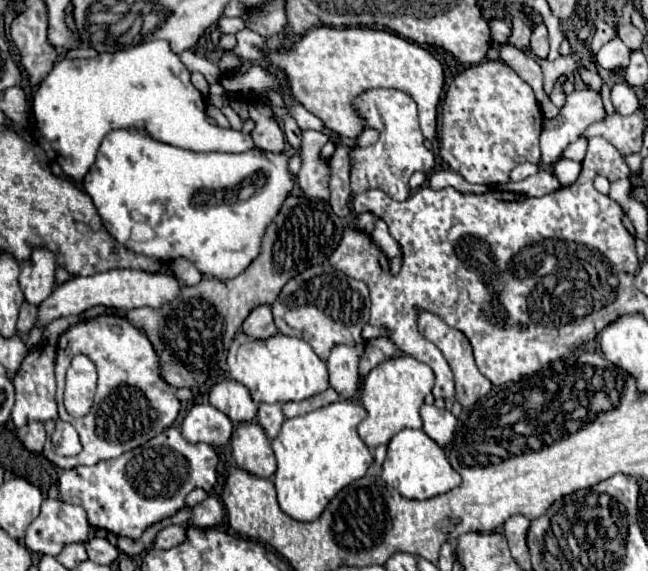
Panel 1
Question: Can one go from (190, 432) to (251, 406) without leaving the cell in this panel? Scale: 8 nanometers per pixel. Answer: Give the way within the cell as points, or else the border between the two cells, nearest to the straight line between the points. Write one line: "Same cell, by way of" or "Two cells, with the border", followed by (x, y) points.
Two cells, with the border (206, 400), (213, 407), (225, 413), (235, 425)

